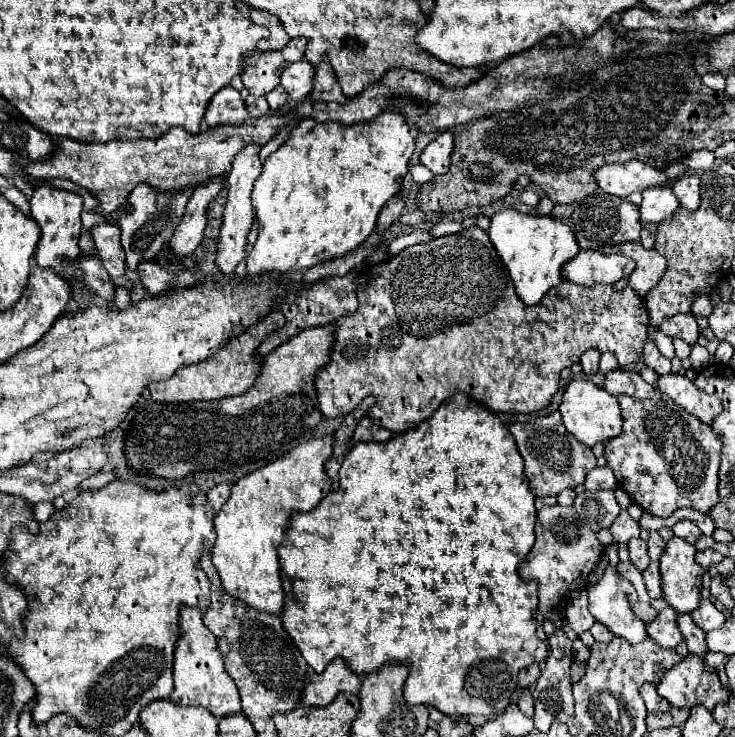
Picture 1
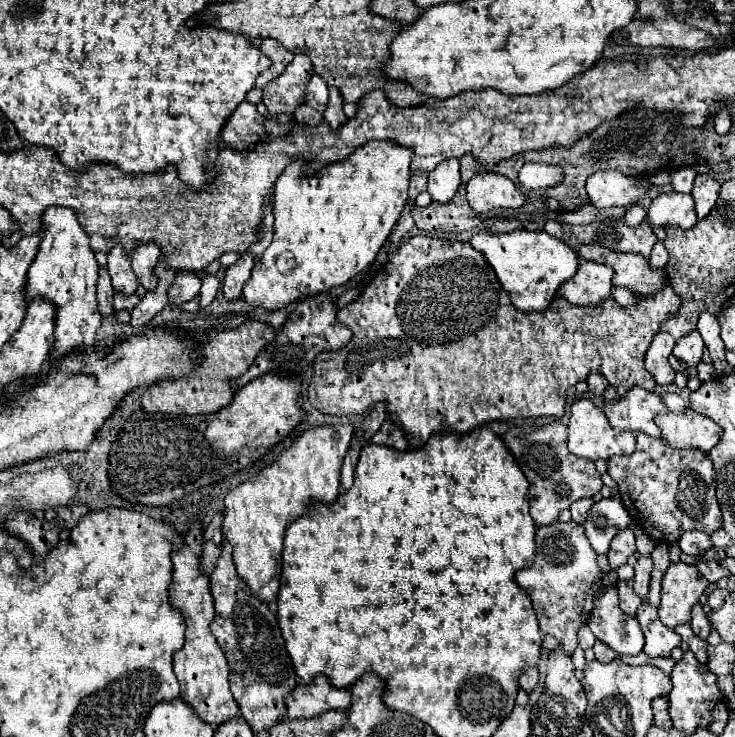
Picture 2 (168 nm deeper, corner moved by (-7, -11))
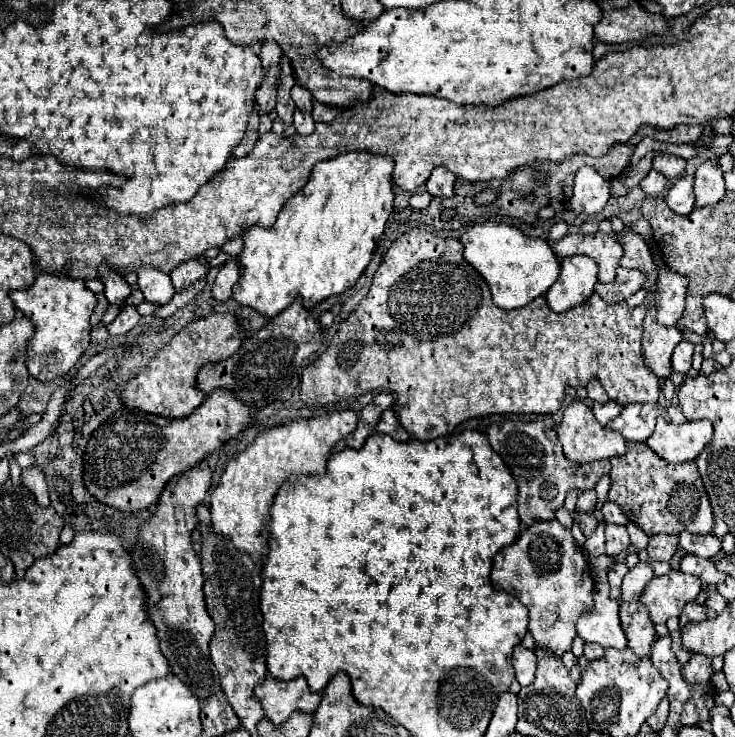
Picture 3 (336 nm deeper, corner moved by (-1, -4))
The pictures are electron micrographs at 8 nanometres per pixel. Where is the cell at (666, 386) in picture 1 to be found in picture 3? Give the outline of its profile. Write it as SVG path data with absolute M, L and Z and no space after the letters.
M658 417L654 433L646 439L646 445L664 461L686 463L694 461L700 451L712 439L710 421L692 421L684 425L666 423L664 417Z

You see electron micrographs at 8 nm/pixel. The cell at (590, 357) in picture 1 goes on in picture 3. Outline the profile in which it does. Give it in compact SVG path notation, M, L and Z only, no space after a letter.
M596 379L586 385L586 391L588 391L588 397L590 397L592 401L598 401L598 403L608 403L608 401L610 401L608 395L606 395L606 391L602 389L602 385L600 385Z

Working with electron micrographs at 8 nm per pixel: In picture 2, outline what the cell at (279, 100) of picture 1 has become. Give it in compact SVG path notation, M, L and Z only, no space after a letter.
M300 104L300 108L296 108L296 114L294 114L294 120L298 124L306 124L306 126L316 126L322 122L322 114L316 112L314 108L308 108L306 104Z

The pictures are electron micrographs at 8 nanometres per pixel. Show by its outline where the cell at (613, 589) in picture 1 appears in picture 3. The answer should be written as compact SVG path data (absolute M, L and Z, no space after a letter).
M596 583L594 587L594 611L584 615L576 623L576 633L586 643L598 643L602 647L626 647L626 635L618 621L618 601L608 597L608 583Z

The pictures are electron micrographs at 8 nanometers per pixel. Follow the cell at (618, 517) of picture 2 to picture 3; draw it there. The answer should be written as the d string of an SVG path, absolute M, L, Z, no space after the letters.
M604 503L602 505L602 513L604 513L604 519L606 523L616 523L616 525L626 525L628 523L628 517L622 513L622 509L614 503Z

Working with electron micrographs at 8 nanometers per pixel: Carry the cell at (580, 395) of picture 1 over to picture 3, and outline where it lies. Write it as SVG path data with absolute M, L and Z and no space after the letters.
M582 401L570 403L570 407L564 411L562 423L558 425L556 431L558 431L558 439L564 447L564 455L576 463L600 461L600 459L610 459L610 457L618 457L618 455L626 453L626 439L618 431L610 431L610 429L602 427L596 421L594 413Z

